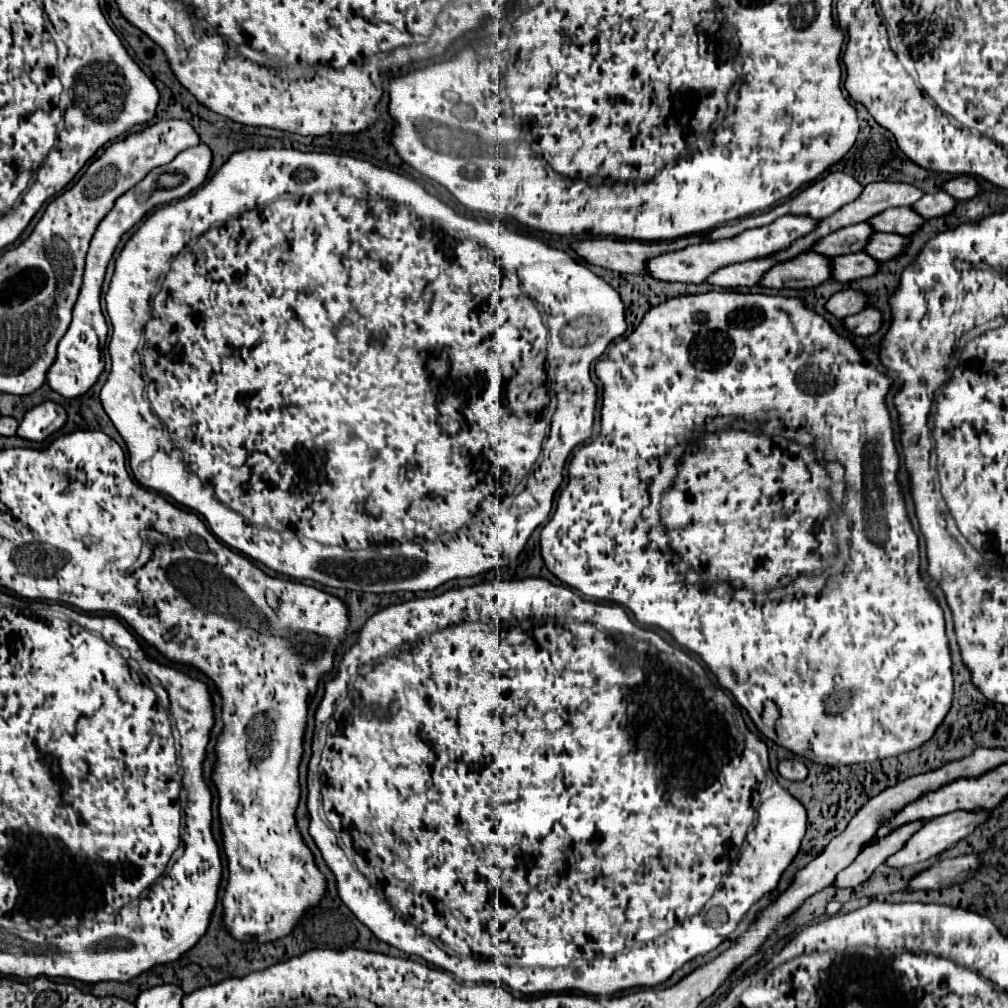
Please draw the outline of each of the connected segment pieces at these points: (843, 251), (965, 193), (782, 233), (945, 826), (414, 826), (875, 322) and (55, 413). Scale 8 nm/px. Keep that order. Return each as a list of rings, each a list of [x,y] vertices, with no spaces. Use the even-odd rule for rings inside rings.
[[[856,223],[854,227],[844,227],[842,231],[834,231],[826,235],[826,239],[820,239],[812,251],[818,251],[828,257],[858,253],[868,243],[868,237],[872,235],[872,229],[868,223]]]
[[[962,175],[962,177],[954,177],[946,183],[942,183],[942,191],[952,195],[956,201],[966,201],[966,199],[972,199],[980,189],[978,189],[978,183],[974,177]]]
[[[784,215],[782,219],[766,225],[766,227],[758,227],[758,229],[748,229],[740,235],[736,235],[734,239],[722,239],[722,241],[704,241],[698,245],[690,245],[686,249],[674,251],[674,253],[664,253],[658,255],[654,259],[648,259],[646,263],[646,273],[652,279],[660,279],[660,281],[680,281],[680,283],[704,283],[708,275],[712,275],[714,271],[718,271],[720,267],[728,265],[728,263],[736,263],[736,261],[744,261],[744,259],[758,259],[758,257],[766,257],[774,251],[786,249],[792,241],[796,241],[798,237],[810,233],[816,227],[818,221],[810,219],[810,217],[794,217],[794,215]]]
[[[954,811],[950,815],[942,815],[938,819],[930,819],[906,841],[906,845],[898,853],[894,853],[894,855],[890,855],[890,859],[886,859],[886,865],[892,867],[892,869],[900,869],[900,867],[908,867],[908,865],[922,863],[922,861],[928,861],[932,857],[938,857],[942,851],[950,849],[954,843],[958,843],[960,839],[970,835],[976,829],[976,825],[986,821],[986,819],[988,819],[986,811],[972,811],[972,813]]]
[[[527,577],[524,579],[498,580],[472,585],[472,587],[462,587],[462,589],[450,589],[442,595],[436,597],[414,598],[412,601],[404,601],[398,605],[390,605],[378,613],[374,613],[362,627],[356,645],[352,645],[340,661],[338,673],[332,677],[332,681],[326,681],[324,685],[324,697],[316,709],[316,729],[314,733],[318,733],[326,723],[326,745],[322,749],[320,741],[314,741],[314,757],[308,765],[308,813],[310,813],[310,829],[308,833],[312,835],[314,843],[318,845],[322,859],[326,861],[328,869],[334,873],[336,879],[336,889],[338,889],[338,897],[346,903],[346,907],[358,917],[360,923],[364,923],[376,939],[404,951],[410,955],[420,955],[422,959],[426,959],[428,963],[452,973],[456,979],[464,981],[464,983],[498,983],[502,987],[508,987],[512,991],[520,991],[524,995],[536,995],[536,993],[562,993],[562,991],[580,991],[586,995],[614,995],[618,991],[630,989],[630,987],[656,987],[660,983],[664,983],[676,969],[680,969],[686,961],[698,957],[698,955],[706,955],[708,951],[716,949],[726,937],[732,935],[732,931],[737,928],[739,922],[746,915],[749,909],[766,893],[774,891],[778,885],[780,875],[786,871],[786,867],[794,861],[800,843],[804,839],[806,833],[806,809],[802,807],[802,803],[792,797],[786,789],[782,789],[778,783],[774,783],[770,787],[770,791],[766,791],[766,787],[762,787],[760,795],[759,785],[767,778],[767,772],[760,765],[760,759],[754,751],[750,751],[744,745],[744,735],[738,729],[736,723],[736,705],[734,701],[728,697],[728,693],[722,687],[714,687],[714,683],[708,679],[706,671],[682,649],[670,645],[668,641],[664,641],[658,633],[638,627],[634,625],[628,615],[624,613],[622,607],[616,605],[598,605],[594,607],[594,619],[586,619],[586,605],[588,601],[582,599],[580,595],[576,595],[570,587],[556,587],[550,581],[540,577]],[[364,759],[370,759],[370,767],[364,767]],[[318,771],[324,777],[324,791],[320,787],[318,781]],[[344,845],[350,845],[354,855],[348,859],[344,849]]]
[[[866,307],[864,311],[846,317],[842,323],[844,323],[846,331],[850,331],[854,335],[860,335],[860,337],[868,337],[868,335],[872,335],[880,329],[882,313],[876,307]]]
[[[46,401],[34,409],[30,409],[22,423],[18,425],[18,437],[26,439],[26,441],[34,441],[34,443],[42,443],[46,441],[52,433],[56,433],[58,429],[62,429],[62,425],[66,423],[66,411],[62,405]]]

